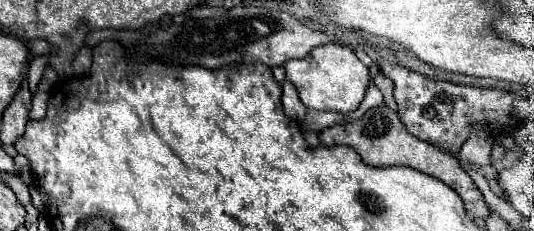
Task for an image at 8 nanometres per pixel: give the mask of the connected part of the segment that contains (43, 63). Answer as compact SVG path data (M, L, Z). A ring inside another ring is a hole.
M46 56L33 57L29 64L28 85L38 85L48 65Z

